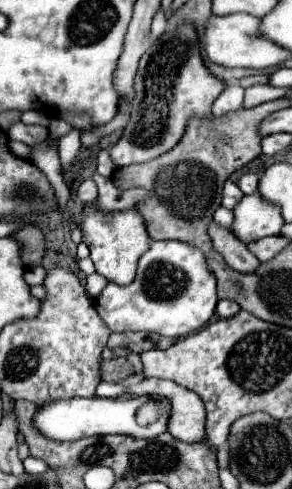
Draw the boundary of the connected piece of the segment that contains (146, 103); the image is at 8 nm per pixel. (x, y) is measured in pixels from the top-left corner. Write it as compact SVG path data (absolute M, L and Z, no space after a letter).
M182 23L166 31L140 59L134 83L136 97L130 107L130 121L120 141L110 149L112 163L116 167L146 163L170 151L182 139L190 117L208 117L212 113L212 101L222 93L224 87L224 81L214 77L204 65L200 57L198 33L192 23Z

